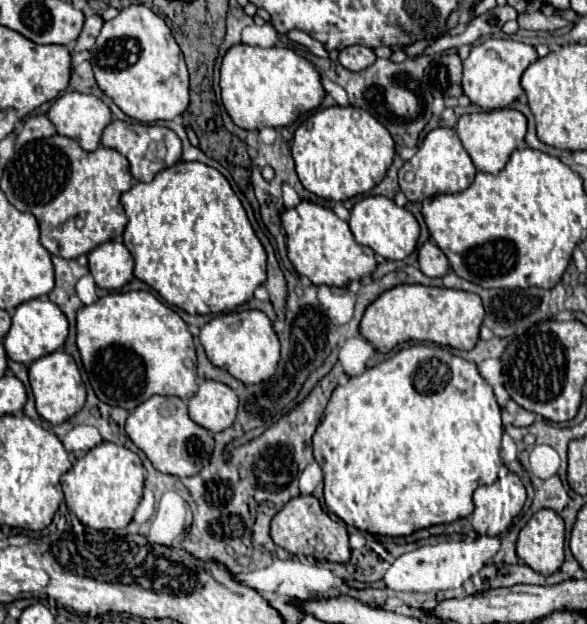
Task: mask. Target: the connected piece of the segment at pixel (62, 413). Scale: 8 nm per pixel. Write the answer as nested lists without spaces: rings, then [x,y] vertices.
[[[56,350],[52,354],[46,354],[38,360],[34,360],[28,366],[28,380],[30,380],[32,394],[34,394],[34,400],[38,406],[36,408],[38,414],[52,424],[66,422],[70,416],[74,416],[84,406],[86,388],[82,384],[82,378],[80,378],[74,358],[70,354],[66,354],[64,350]]]

